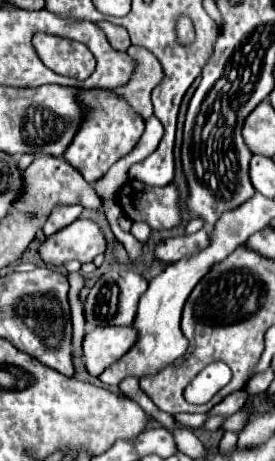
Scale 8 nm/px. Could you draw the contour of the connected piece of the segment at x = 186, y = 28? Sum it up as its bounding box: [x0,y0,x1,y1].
[177,16,195,46]

